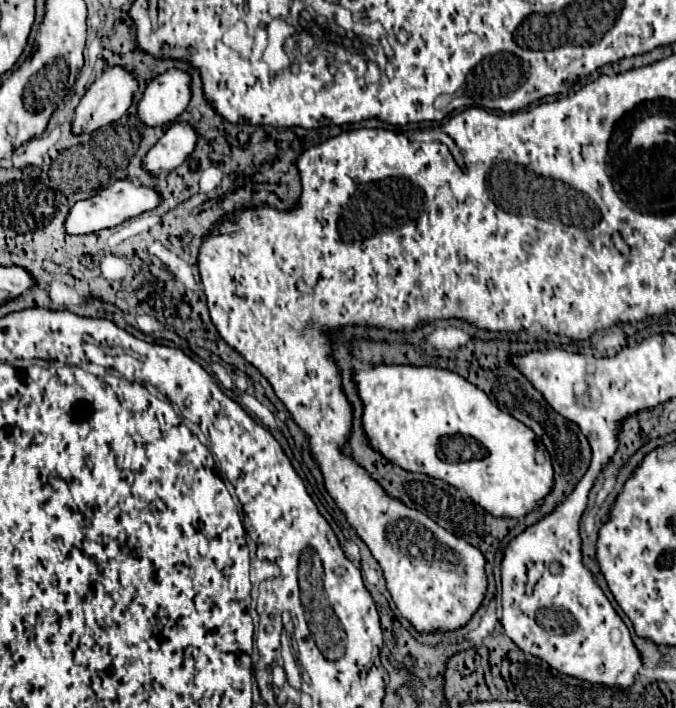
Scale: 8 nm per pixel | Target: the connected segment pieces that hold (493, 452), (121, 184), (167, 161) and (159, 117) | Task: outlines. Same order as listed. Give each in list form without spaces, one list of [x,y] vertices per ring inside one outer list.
[[[380,363],[380,365],[368,365],[366,369],[356,369],[352,367],[352,381],[356,385],[356,391],[360,395],[360,401],[362,401],[362,429],[366,433],[366,439],[370,443],[370,447],[380,453],[388,463],[392,465],[398,465],[402,467],[404,471],[412,471],[412,473],[424,473],[428,477],[434,477],[434,479],[440,479],[440,481],[446,481],[448,485],[456,487],[456,489],[464,489],[468,493],[468,497],[472,501],[476,501],[478,505],[482,505],[488,513],[496,515],[496,517],[522,517],[526,515],[528,511],[532,511],[542,499],[544,495],[550,491],[552,487],[552,465],[550,463],[536,463],[534,461],[534,453],[536,453],[536,443],[534,443],[534,435],[532,431],[528,431],[528,427],[524,427],[524,423],[520,423],[518,419],[514,419],[512,415],[500,411],[490,399],[488,395],[472,385],[470,381],[466,381],[464,377],[460,377],[458,373],[454,371],[448,371],[448,369],[440,369],[440,367],[418,367],[418,365],[386,365],[386,363]]]
[[[118,179],[112,185],[108,185],[106,189],[102,189],[98,195],[78,201],[70,209],[70,215],[66,219],[66,231],[72,235],[82,235],[82,233],[92,233],[92,231],[116,227],[130,217],[136,217],[136,215],[156,209],[160,203],[162,203],[162,193],[156,191],[154,187],[144,187],[144,185],[136,185],[132,181],[126,181],[126,179]]]
[[[172,123],[158,143],[144,157],[144,169],[158,173],[158,169],[174,171],[194,151],[198,143],[198,131],[190,123]]]
[[[168,69],[154,77],[138,103],[140,121],[150,127],[176,121],[190,101],[190,81],[192,77],[184,69]]]

